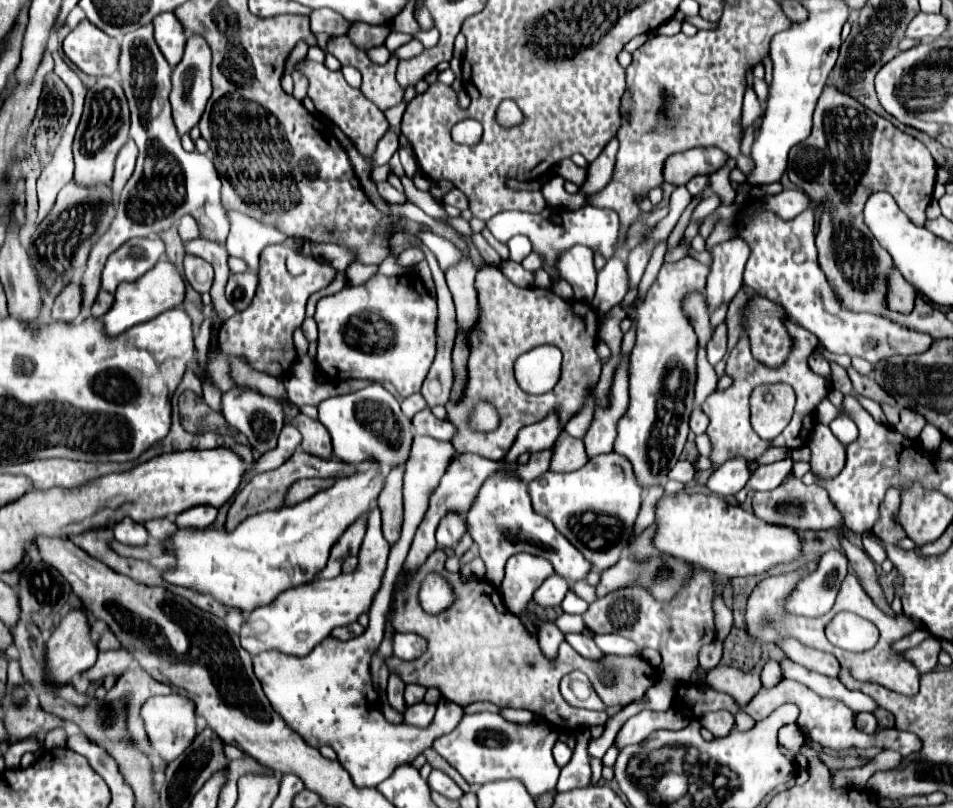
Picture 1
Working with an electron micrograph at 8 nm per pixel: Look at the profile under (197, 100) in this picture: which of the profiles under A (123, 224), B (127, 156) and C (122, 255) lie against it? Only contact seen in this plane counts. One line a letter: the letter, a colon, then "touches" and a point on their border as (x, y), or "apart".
A: touches (170, 105)
B: apart
C: apart

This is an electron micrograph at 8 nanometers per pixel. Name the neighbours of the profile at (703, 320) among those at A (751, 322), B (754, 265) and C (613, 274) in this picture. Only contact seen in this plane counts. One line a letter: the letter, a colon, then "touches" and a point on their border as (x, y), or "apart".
A: apart
B: apart
C: apart

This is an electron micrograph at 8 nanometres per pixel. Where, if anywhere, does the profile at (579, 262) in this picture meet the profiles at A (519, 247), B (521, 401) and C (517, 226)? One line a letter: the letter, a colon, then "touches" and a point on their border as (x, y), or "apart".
A: apart
B: touches (581, 301)
C: touches (570, 249)

